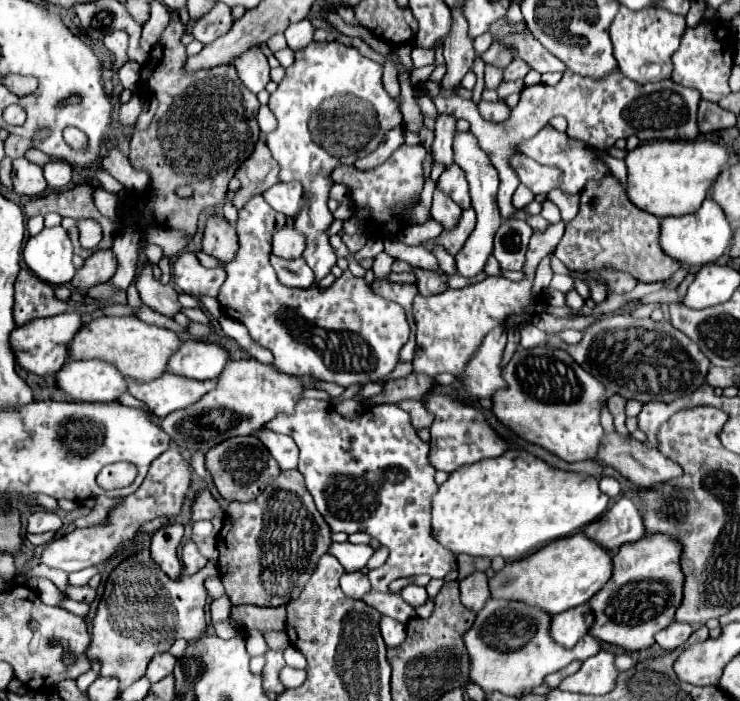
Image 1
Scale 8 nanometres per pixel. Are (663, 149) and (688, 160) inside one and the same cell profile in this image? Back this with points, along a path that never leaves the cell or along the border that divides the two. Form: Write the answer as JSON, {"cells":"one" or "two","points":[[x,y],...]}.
{"cells":"one","points":[[665,155]]}

